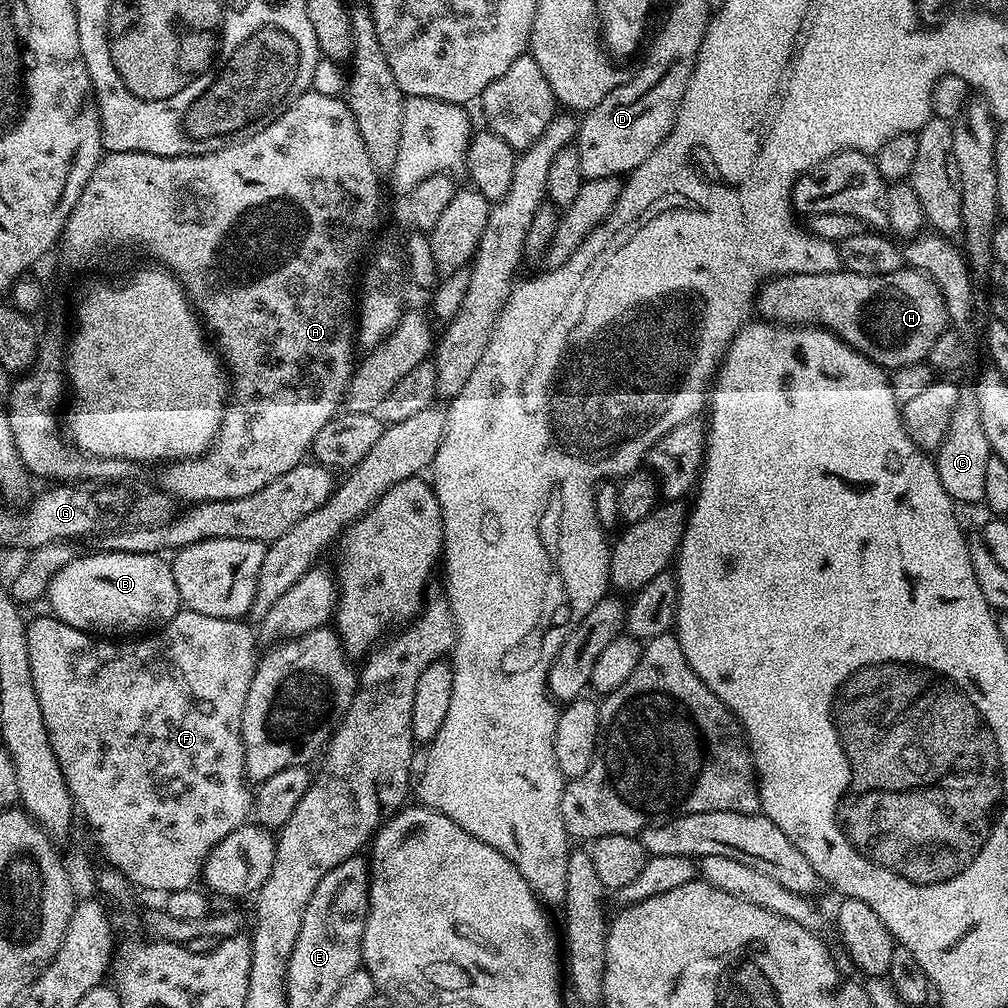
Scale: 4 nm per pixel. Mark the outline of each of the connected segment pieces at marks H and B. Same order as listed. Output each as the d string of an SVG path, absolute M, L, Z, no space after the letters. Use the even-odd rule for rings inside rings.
M911 266L900 268L894 274L878 274L871 276L870 274L854 274L847 270L839 272L831 272L830 274L790 274L789 276L778 276L771 280L764 281L760 286L759 292L756 294L754 301L754 308L757 313L761 312L765 321L782 324L785 326L815 326L817 328L824 328L828 332L833 332L839 340L845 340L850 347L858 350L866 359L873 360L875 364L879 364L885 370L895 370L897 368L904 368L908 364L918 364L929 359L931 354L931 347L943 332L949 331L950 321L948 319L948 311L944 305L942 294L938 290L935 282L928 277L928 273Z
M99 550L94 554L77 555L48 583L46 604L56 619L100 638L132 638L163 628L182 611L172 565L163 555Z

